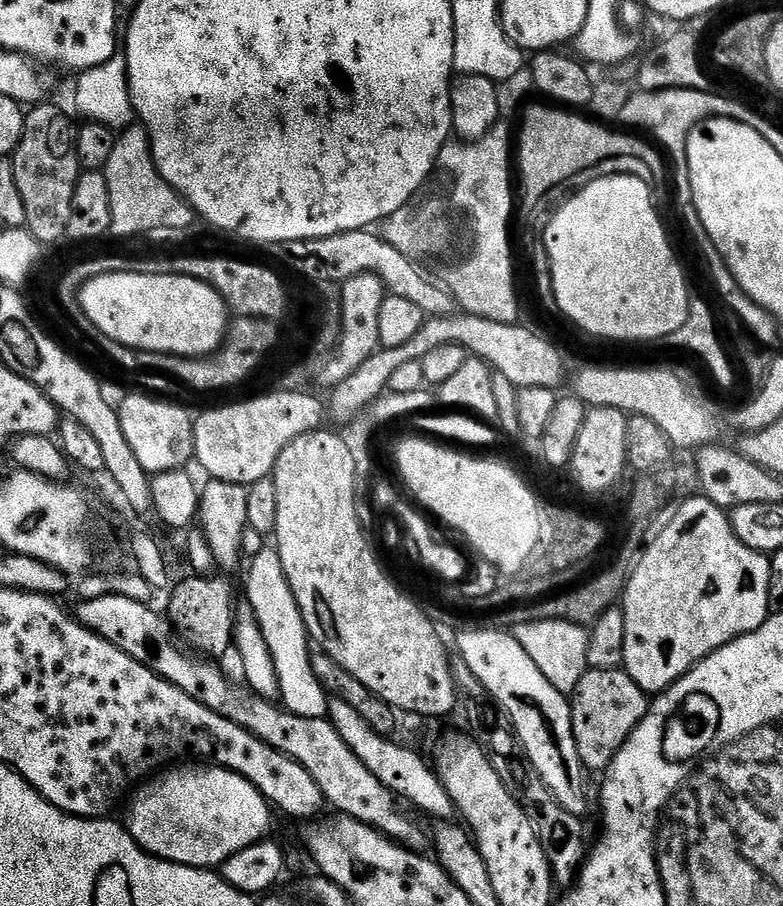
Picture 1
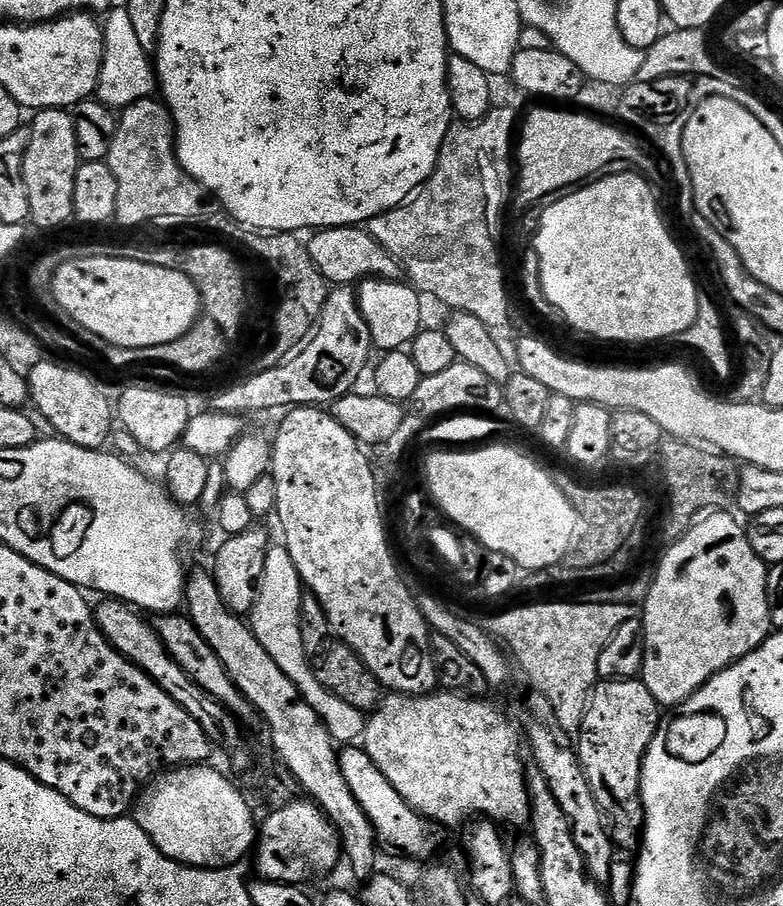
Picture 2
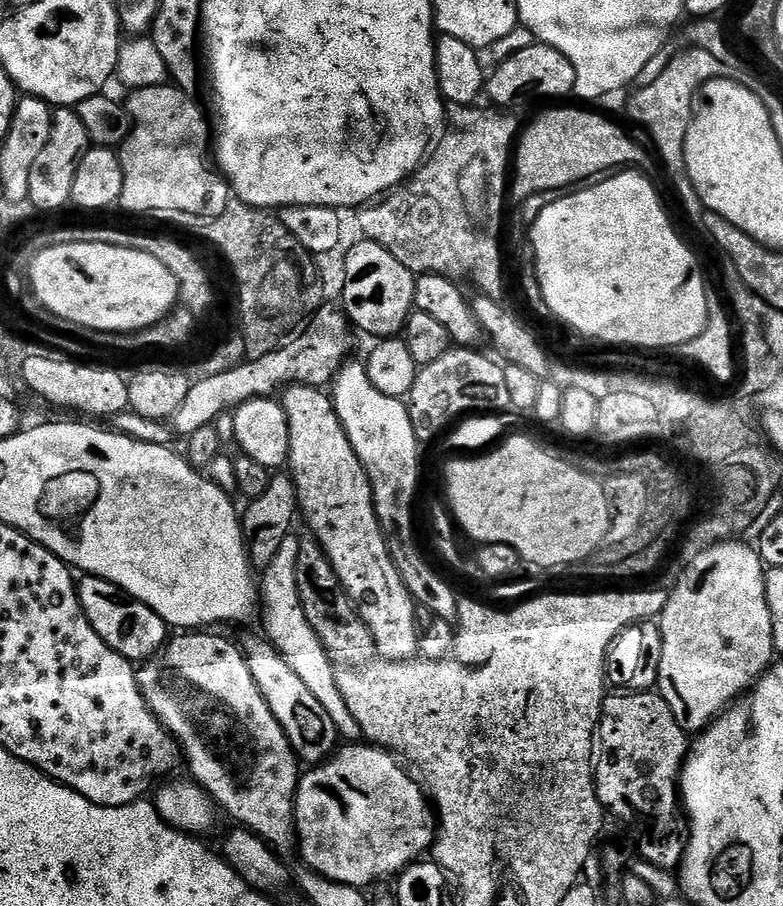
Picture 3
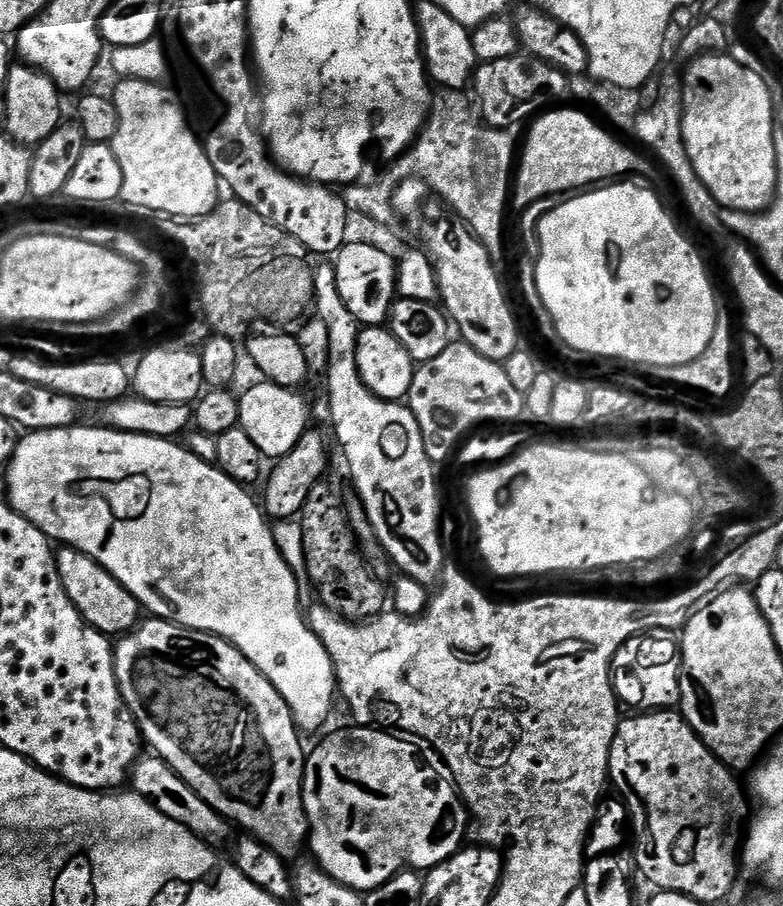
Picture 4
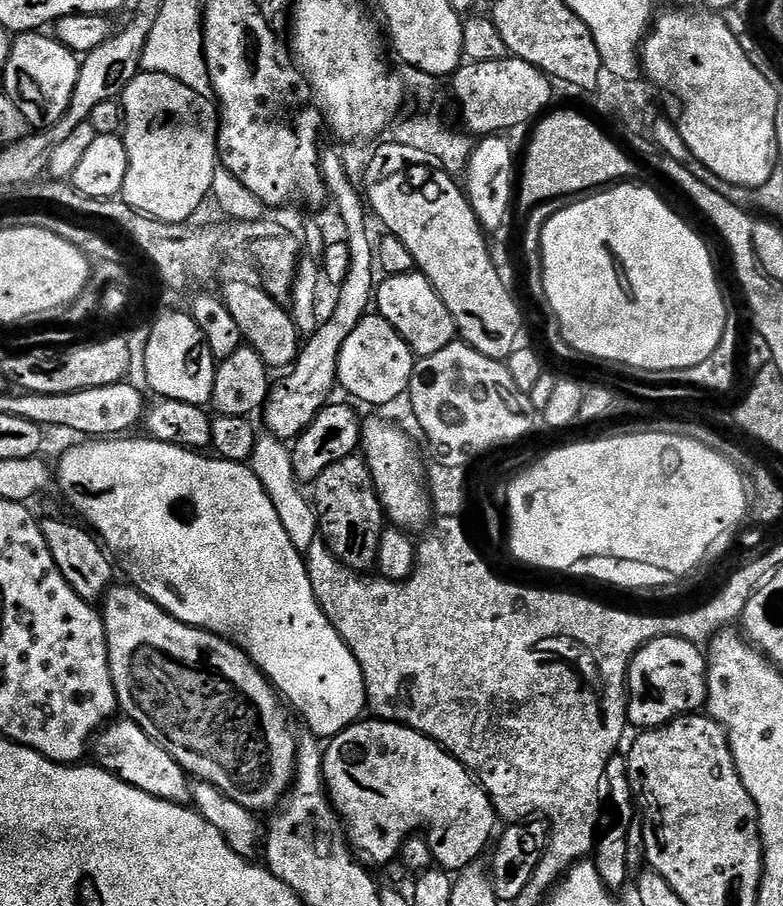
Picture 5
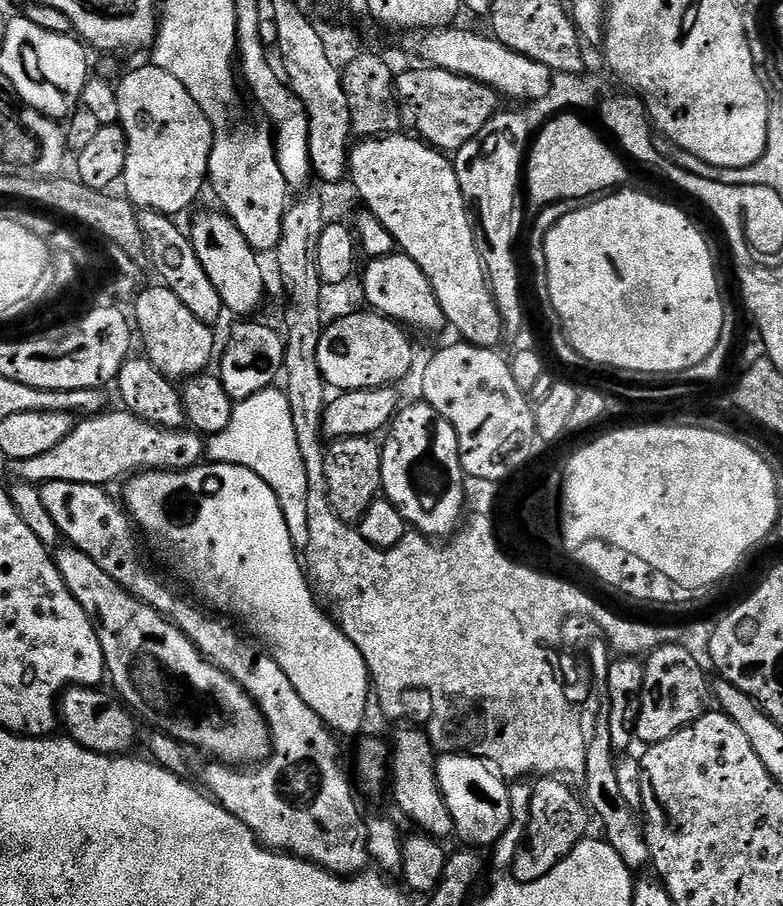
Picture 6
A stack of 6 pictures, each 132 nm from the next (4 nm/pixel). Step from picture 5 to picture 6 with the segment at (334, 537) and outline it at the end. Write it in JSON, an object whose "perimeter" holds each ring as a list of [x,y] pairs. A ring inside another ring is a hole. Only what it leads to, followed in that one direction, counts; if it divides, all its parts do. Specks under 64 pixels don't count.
{"perimeter":[[[355,436],[331,441],[324,454],[326,466],[326,486],[330,506],[338,518],[356,526],[366,514],[366,510],[382,492],[382,448],[371,436]]]}

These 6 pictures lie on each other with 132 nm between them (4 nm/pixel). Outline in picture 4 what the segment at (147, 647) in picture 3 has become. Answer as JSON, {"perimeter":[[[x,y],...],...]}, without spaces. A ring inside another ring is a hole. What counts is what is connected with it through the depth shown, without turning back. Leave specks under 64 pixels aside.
{"perimeter":[[[61,547],[56,552],[56,565],[58,578],[62,578],[62,586],[70,602],[74,602],[78,614],[82,614],[92,628],[97,628],[109,638],[119,638],[127,636],[141,623],[142,609],[134,594],[130,594],[130,590],[126,590],[126,586],[122,586],[122,582],[118,582],[118,578],[111,576],[102,565],[94,562],[94,558],[73,548]]]}

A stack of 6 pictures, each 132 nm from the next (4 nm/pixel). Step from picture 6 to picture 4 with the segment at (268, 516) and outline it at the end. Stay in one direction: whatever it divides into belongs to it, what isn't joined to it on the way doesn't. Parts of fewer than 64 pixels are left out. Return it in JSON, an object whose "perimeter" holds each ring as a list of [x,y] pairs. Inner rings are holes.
{"perimeter":[[[55,428],[49,432],[28,432],[21,439],[12,455],[12,460],[6,466],[8,472],[8,496],[7,503],[22,518],[26,518],[34,526],[42,530],[49,540],[65,548],[73,548],[98,562],[111,576],[118,578],[130,594],[140,604],[141,609],[148,608],[153,617],[161,620],[173,620],[183,628],[193,628],[199,632],[209,632],[215,636],[221,636],[226,642],[230,642],[248,659],[282,694],[282,698],[290,706],[292,717],[296,720],[296,727],[301,733],[316,732],[328,720],[332,712],[332,703],[338,700],[338,685],[336,683],[336,671],[334,662],[322,646],[318,634],[314,634],[308,626],[305,609],[300,609],[300,584],[297,573],[290,570],[286,558],[278,550],[278,542],[274,542],[272,533],[273,525],[266,515],[263,507],[251,496],[249,489],[230,477],[216,464],[202,462],[194,453],[188,451],[183,443],[175,439],[160,440],[157,436],[139,436],[133,432],[118,432],[115,428]]]}

